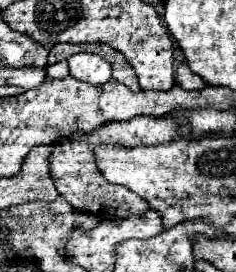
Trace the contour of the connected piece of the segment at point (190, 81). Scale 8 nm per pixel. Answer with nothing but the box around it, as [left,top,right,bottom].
[176,61,206,89]

